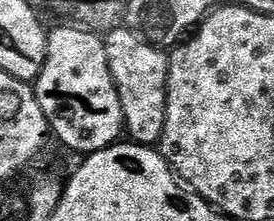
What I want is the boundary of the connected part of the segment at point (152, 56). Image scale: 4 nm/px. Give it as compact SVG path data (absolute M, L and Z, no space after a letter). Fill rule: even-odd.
M119 28L105 35L108 68L120 96L120 108L126 121L124 130L129 141L140 146L157 147L162 141L166 119L166 85L170 60L165 49L146 42L131 30Z

